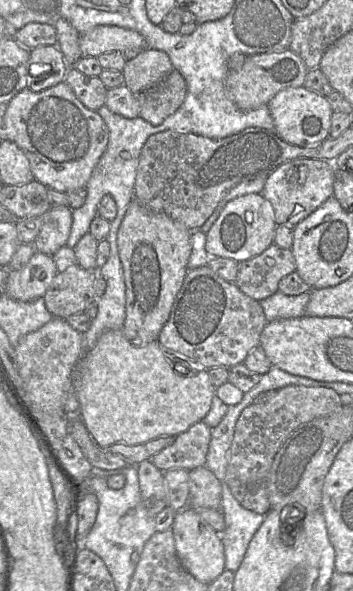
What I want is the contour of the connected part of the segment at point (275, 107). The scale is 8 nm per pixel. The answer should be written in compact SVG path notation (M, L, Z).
M304 86L288 87L278 92L268 102L267 107L274 122L274 131L292 145L307 147L329 137L333 110L327 96L308 90Z

